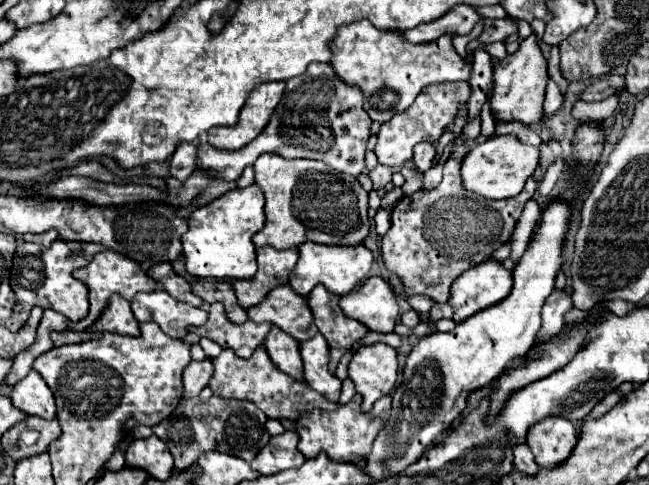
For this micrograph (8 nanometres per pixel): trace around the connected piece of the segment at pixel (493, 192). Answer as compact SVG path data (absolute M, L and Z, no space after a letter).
M494 135L484 143L478 143L462 163L464 187L486 199L508 199L516 197L526 179L536 171L540 163L540 151L532 145L522 143L516 135Z

